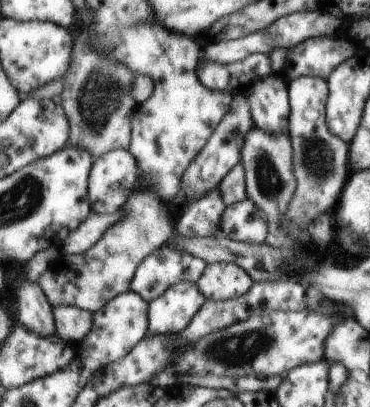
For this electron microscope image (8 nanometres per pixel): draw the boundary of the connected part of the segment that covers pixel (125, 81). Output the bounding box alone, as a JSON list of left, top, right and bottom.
[61,27,139,159]

